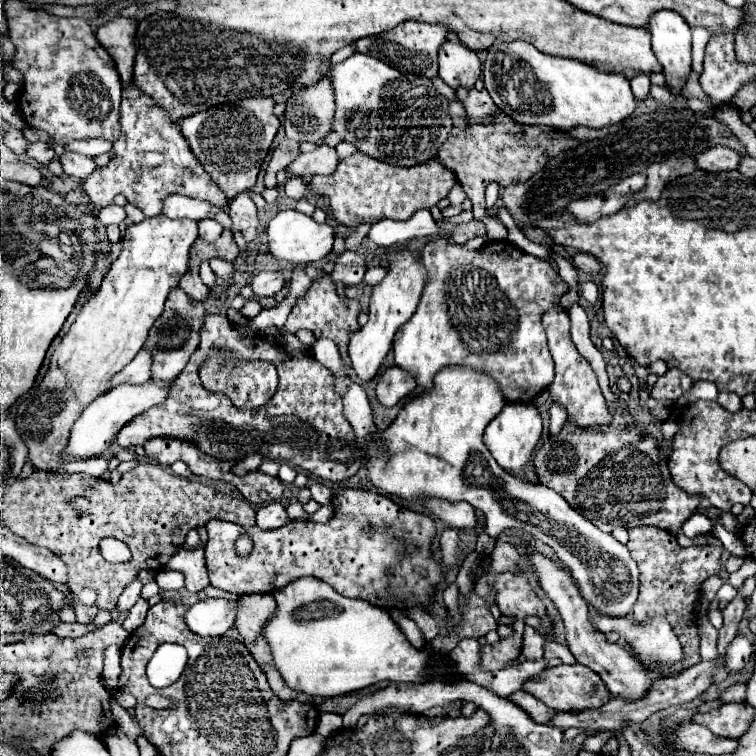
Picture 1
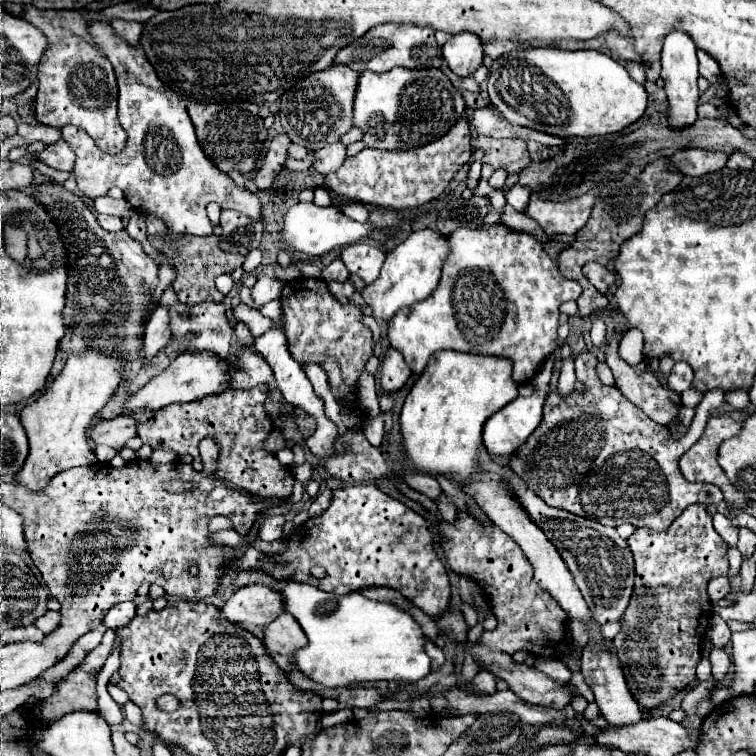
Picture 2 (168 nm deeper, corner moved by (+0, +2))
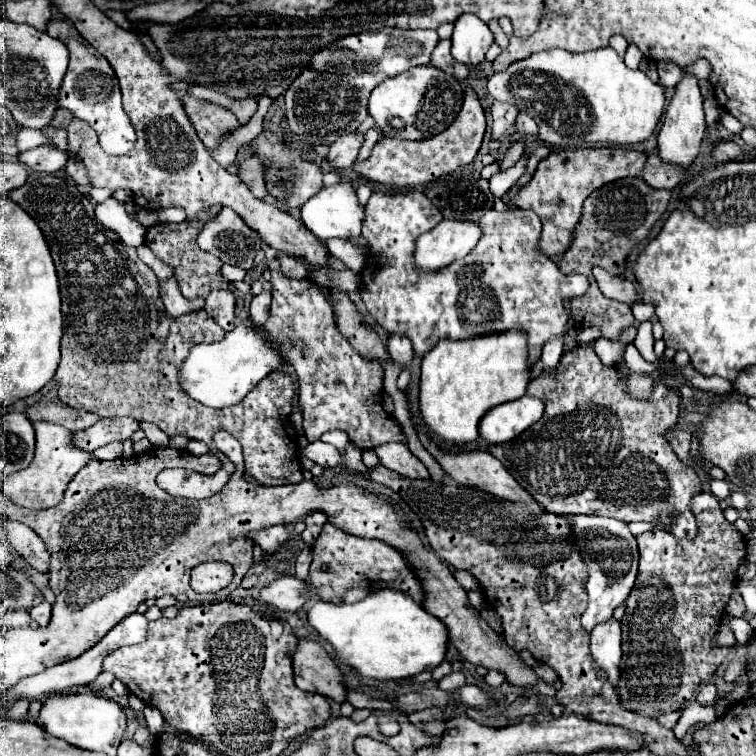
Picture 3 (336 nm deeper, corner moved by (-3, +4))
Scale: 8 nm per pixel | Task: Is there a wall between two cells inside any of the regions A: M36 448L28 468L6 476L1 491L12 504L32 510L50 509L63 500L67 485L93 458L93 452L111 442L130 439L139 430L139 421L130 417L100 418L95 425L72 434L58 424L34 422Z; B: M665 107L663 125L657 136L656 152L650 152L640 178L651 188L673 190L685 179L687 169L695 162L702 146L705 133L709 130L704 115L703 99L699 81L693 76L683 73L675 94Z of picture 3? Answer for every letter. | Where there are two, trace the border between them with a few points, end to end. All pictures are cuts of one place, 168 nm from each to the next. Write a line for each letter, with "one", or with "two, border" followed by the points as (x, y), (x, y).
A: two, border (73, 434), (70, 442), (81, 450), (92, 453)
B: two, border (656, 151), (658, 157), (665, 163), (671, 163), (686, 171)

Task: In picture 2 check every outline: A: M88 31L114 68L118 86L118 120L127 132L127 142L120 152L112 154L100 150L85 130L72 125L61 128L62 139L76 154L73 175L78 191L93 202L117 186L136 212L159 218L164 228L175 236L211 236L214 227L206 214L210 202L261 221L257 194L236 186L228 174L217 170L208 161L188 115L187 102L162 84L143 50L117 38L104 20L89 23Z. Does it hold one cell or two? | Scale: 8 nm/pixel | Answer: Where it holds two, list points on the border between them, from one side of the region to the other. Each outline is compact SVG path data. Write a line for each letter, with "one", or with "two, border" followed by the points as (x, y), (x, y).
A: one

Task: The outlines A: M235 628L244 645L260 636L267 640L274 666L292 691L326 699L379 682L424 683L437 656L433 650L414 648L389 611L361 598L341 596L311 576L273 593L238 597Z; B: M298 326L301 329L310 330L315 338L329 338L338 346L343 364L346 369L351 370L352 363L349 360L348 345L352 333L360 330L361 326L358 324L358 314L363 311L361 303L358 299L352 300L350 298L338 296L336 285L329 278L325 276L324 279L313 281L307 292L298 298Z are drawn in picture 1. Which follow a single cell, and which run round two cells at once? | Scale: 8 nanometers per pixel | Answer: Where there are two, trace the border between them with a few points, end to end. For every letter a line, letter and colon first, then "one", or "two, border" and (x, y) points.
A: two, border (273, 593), (276, 610), (263, 625), (263, 635)
B: one

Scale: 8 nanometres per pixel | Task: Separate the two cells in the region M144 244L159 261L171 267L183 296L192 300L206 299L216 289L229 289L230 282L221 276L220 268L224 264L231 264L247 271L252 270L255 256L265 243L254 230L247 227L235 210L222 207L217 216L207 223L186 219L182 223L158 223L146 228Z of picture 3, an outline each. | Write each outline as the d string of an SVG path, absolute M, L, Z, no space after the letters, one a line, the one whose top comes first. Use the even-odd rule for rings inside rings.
M222 207L212 220L208 220L196 236L199 248L217 256L224 264L231 264L250 271L257 252L264 246L262 238L247 227L243 218L232 210Z
M186 219L182 223L158 223L146 228L146 239L144 244L153 251L159 261L167 264L174 272L185 298L192 300L197 298L206 299L213 290L229 289L229 283L220 273L224 265L217 256L205 252L196 242L196 236L203 229L205 222L201 220Z

